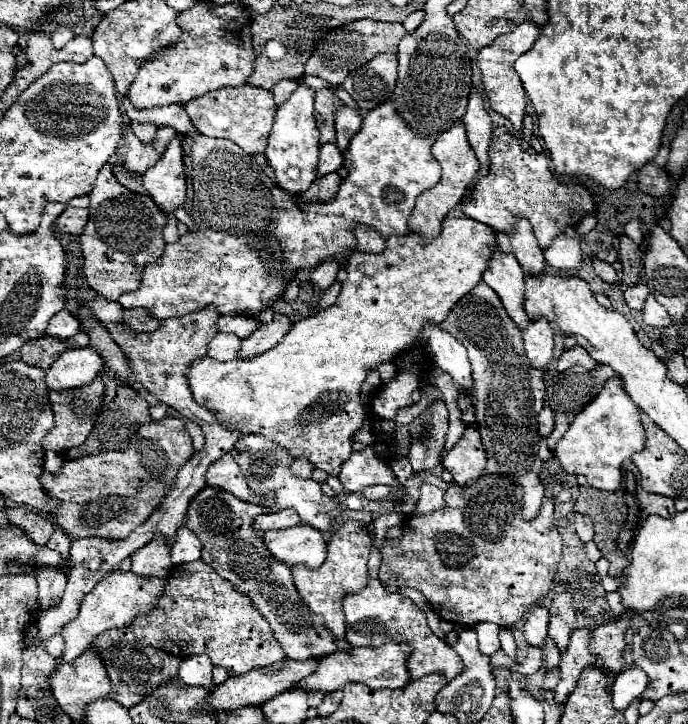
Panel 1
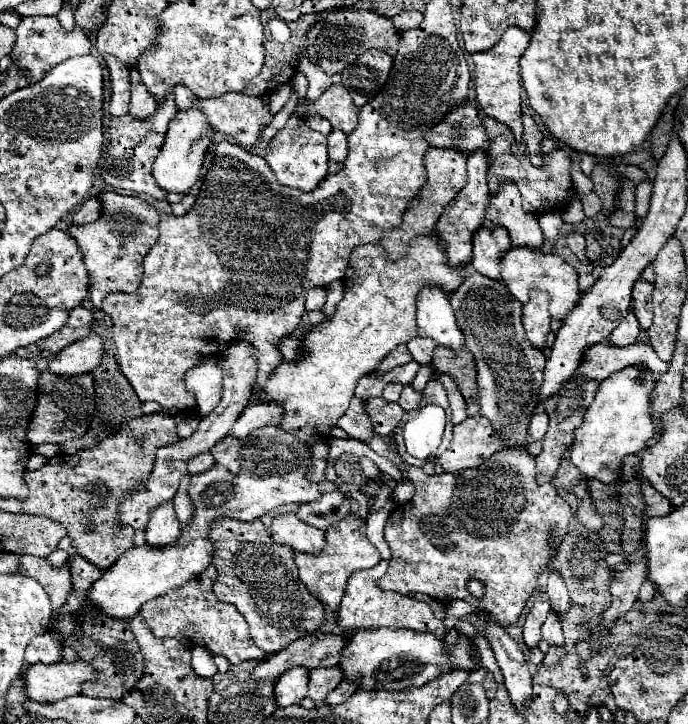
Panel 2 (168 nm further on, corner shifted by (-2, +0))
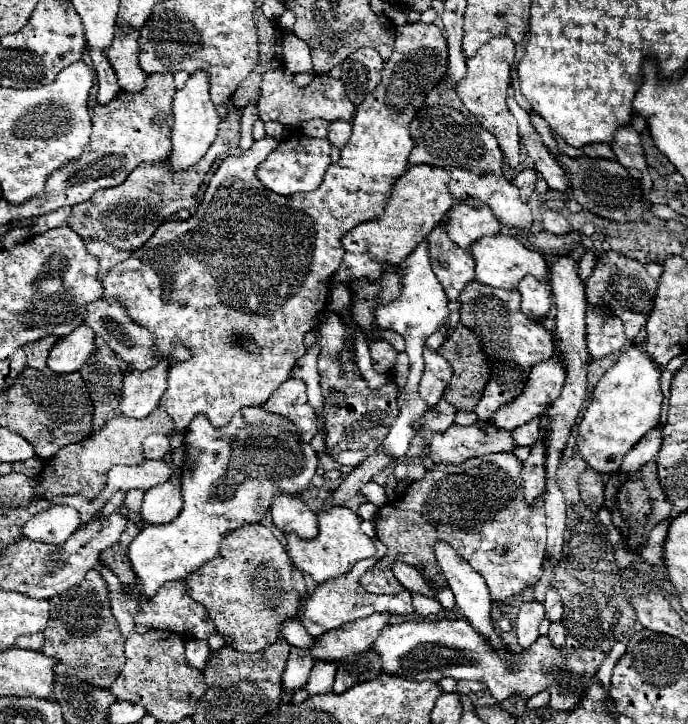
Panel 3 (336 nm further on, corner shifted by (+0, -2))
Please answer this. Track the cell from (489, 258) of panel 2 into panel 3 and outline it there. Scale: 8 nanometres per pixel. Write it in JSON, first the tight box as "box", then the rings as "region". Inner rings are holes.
{"box":[446,198,500,252],"region":[[[476,198],[468,200],[456,200],[454,206],[446,214],[446,234],[452,242],[456,242],[460,248],[470,252],[472,242],[476,242],[480,236],[492,236],[500,232],[500,222],[494,218],[490,206],[480,202]]]}

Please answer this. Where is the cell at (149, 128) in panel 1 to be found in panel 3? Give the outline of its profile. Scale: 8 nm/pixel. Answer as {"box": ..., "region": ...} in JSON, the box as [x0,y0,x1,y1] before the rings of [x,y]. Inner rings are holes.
{"box":[106,28,146,92],"region":[[[114,28],[114,42],[106,48],[106,58],[112,64],[118,84],[126,92],[140,92],[146,74],[138,66],[138,32]]]}

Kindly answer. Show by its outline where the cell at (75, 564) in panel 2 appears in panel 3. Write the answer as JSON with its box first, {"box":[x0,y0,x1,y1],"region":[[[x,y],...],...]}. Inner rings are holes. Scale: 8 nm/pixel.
{"box":[40,568,126,688],"region":[[[98,568],[90,570],[86,578],[75,587],[76,592],[60,596],[60,604],[64,608],[50,608],[50,622],[44,630],[44,644],[40,652],[56,660],[56,674],[70,674],[76,678],[84,678],[84,682],[98,688],[110,688],[126,662],[126,640],[118,630],[116,618],[112,616],[106,584]]]}

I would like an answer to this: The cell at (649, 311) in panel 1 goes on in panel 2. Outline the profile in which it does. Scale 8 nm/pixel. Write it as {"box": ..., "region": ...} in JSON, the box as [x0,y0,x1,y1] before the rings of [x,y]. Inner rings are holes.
{"box":[632,278,652,330],"region":[[[638,278],[632,288],[632,300],[632,310],[636,312],[640,328],[648,330],[652,326],[652,284],[646,284],[642,278]]]}

